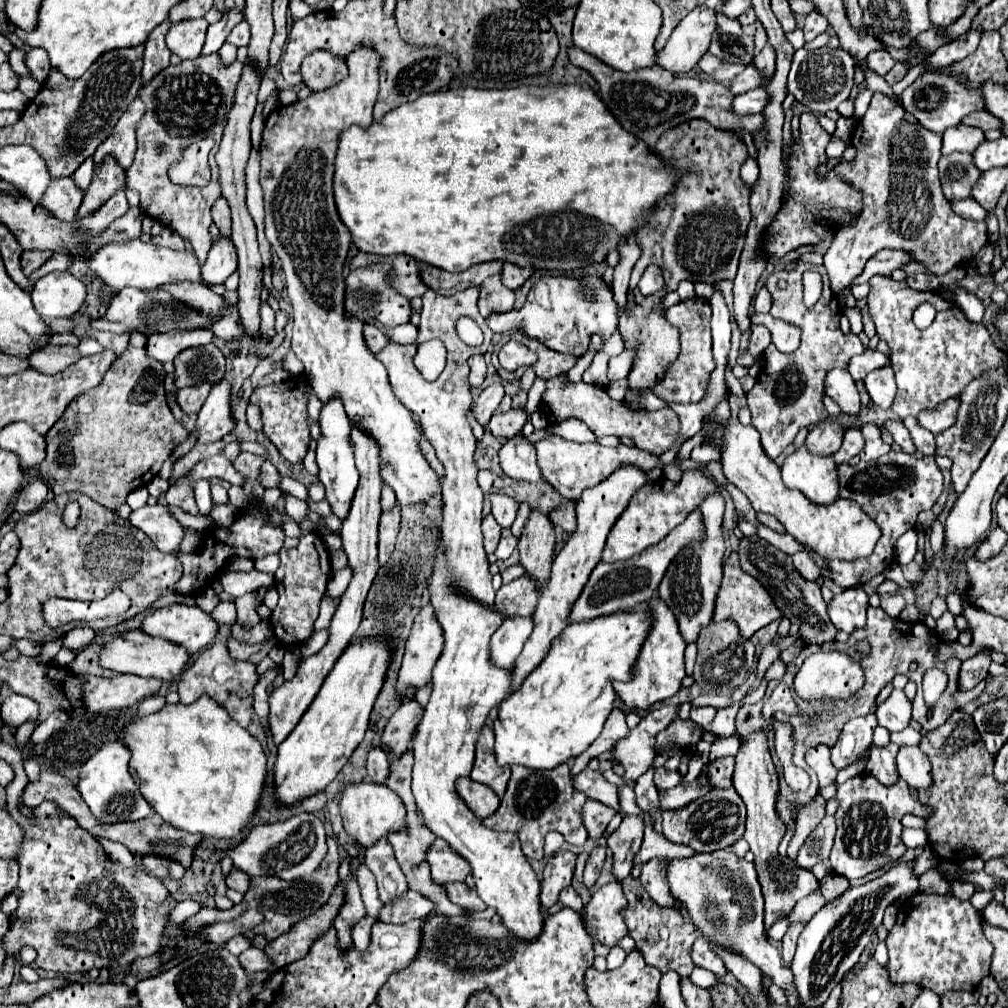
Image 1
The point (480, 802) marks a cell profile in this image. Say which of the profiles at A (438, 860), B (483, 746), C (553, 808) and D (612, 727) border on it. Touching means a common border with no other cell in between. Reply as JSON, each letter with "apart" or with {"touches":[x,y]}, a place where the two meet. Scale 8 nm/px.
{"A":"apart","B":{"touches":[485,785]},"C":{"touches":[492,813]},"D":"apart"}

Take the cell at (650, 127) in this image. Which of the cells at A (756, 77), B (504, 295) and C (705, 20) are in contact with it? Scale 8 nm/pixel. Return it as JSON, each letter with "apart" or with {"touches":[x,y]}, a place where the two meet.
{"A":{"touches":[730,90]},"B":"apart","C":{"touches":[668,69]}}

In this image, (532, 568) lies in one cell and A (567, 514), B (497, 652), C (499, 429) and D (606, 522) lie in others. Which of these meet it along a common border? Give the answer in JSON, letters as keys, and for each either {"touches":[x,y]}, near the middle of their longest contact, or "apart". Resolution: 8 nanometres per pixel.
{"A":{"touches":[550,519]},"B":"apart","C":"apart","D":{"touches":[549,572]}}

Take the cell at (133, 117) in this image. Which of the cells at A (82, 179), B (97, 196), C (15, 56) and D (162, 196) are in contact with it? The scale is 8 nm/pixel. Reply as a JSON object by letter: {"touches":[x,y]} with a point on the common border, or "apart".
{"A":{"touches":[93,164]},"B":{"touches":[114,161]},"C":"apart","D":{"touches":[135,130]}}

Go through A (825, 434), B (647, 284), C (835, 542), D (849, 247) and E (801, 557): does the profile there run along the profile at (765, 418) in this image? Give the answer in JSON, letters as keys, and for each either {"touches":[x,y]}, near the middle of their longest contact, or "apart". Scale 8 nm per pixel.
{"A":{"touches":[821,421]},"B":"apart","C":{"touches":[760,441]},"D":{"touches":[829,281]},"E":"apart"}

